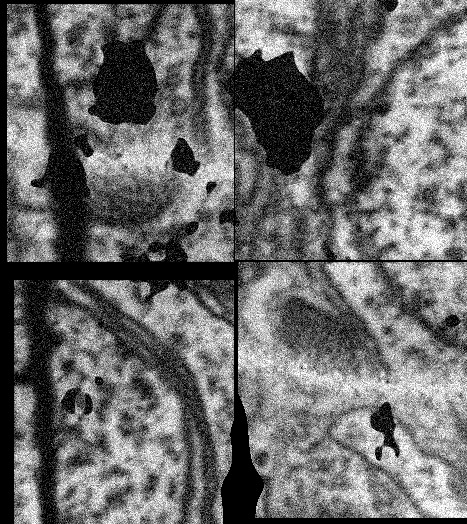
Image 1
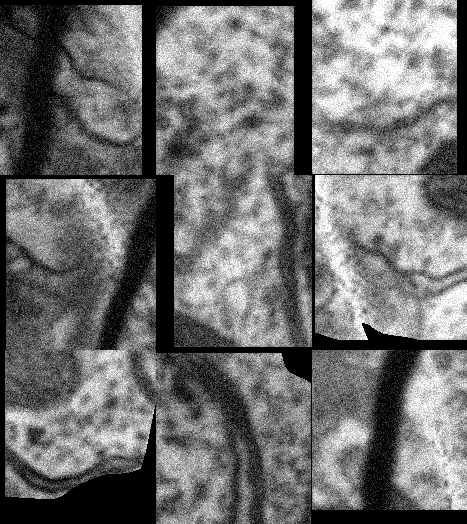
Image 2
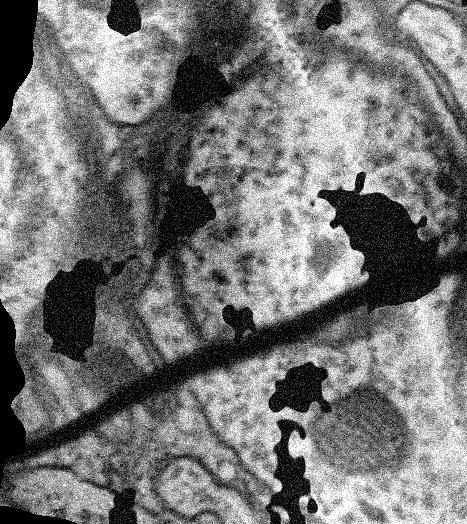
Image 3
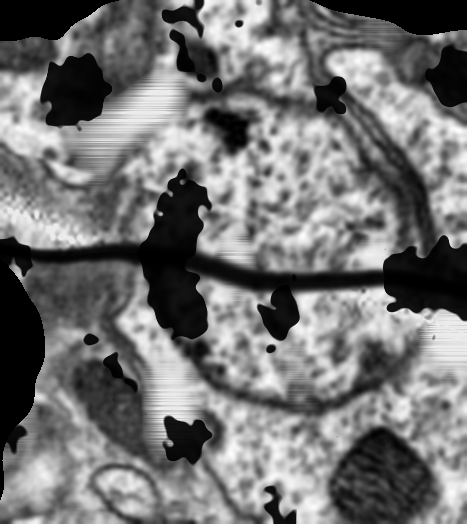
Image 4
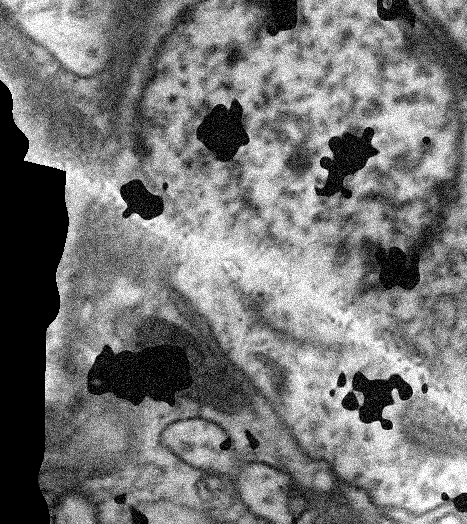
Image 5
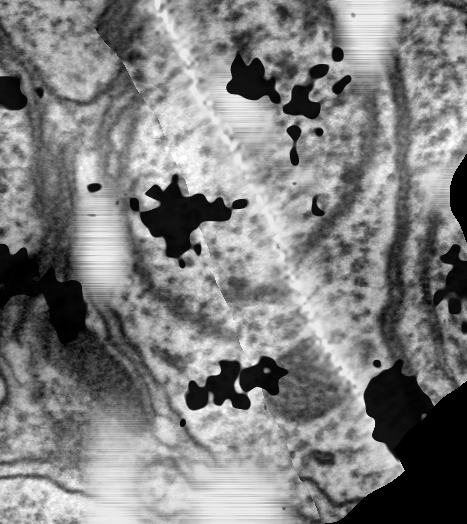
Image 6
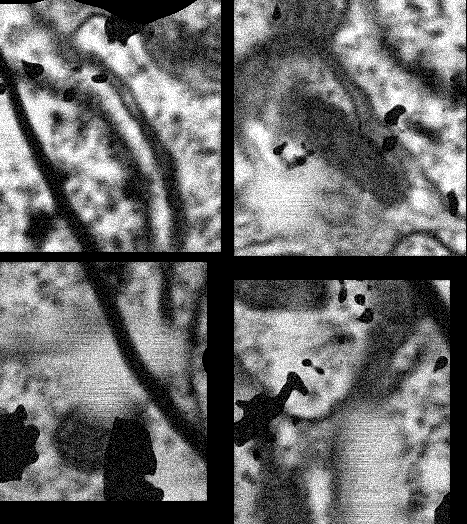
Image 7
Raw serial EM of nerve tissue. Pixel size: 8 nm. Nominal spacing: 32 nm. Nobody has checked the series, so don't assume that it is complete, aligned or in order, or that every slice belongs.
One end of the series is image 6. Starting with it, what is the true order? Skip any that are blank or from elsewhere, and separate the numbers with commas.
6, 7, 3, 4, 5, 2, 1

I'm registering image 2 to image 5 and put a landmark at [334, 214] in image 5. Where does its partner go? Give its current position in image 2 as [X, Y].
[405, 27]

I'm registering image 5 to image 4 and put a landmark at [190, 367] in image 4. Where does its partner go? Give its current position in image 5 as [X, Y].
[253, 316]

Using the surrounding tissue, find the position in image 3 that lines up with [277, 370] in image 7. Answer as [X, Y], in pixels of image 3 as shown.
[103, 73]

